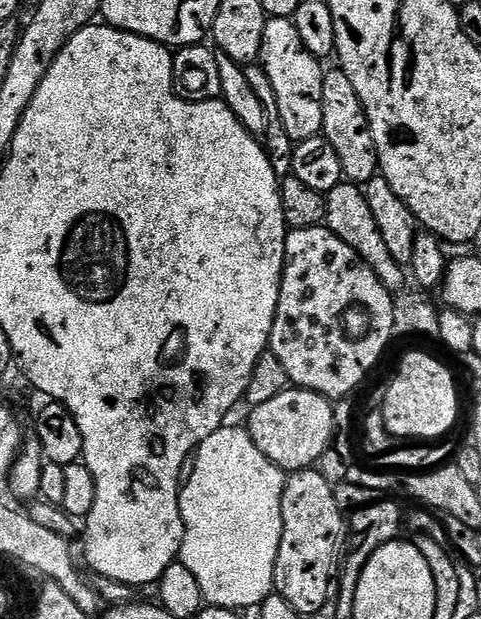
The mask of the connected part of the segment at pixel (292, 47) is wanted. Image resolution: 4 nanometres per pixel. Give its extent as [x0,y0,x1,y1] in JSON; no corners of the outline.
[260,18,324,144]

